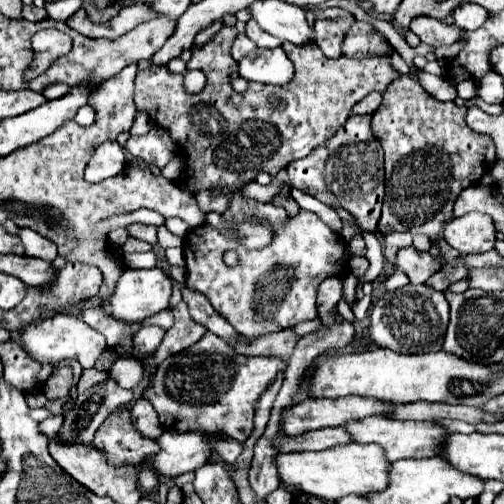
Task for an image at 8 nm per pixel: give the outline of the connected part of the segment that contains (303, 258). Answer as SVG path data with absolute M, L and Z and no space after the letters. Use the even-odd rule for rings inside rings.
M236 196L230 202L224 216L228 220L238 218L238 222L242 218L250 218L250 216L272 220L274 222L274 240L272 240L270 246L266 246L262 250L246 250L238 240L224 238L222 234L218 234L216 230L212 230L206 224L192 228L184 238L184 258L186 258L186 266L188 266L188 278L186 278L188 288L202 292L210 300L214 310L220 316L224 316L234 326L234 330L238 334L242 334L246 338L256 338L256 336L262 336L262 334L280 332L280 330L290 328L298 322L314 320L318 316L318 312L316 312L316 288L318 288L318 284L326 276L348 274L350 254L348 254L348 246L342 240L342 236L336 234L334 230L330 230L316 214L312 214L308 210L300 210L300 214L288 216L284 208L274 208L270 202L262 204L262 202L256 202L256 200L242 198L242 196ZM228 250L238 254L236 266L224 264L224 254Z

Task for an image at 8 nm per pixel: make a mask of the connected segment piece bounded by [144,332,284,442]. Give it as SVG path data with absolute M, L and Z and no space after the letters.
M208 332L198 344L166 358L144 398L154 406L164 430L202 430L206 434L226 434L244 442L254 428L254 410L260 394L272 384L276 374L284 368L280 358L246 358L232 350L222 338Z

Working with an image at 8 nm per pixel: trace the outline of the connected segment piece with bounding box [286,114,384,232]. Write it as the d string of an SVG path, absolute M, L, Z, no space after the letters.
M366 114L364 116L350 116L346 120L346 124L334 134L334 138L330 138L326 144L316 148L306 158L290 162L286 172L288 172L288 180L290 180L292 188L308 192L332 208L342 206L346 212L350 212L356 218L356 222L360 224L362 230L366 230L366 232L376 230L382 200L384 200L384 158L382 158L382 146L370 130L370 114L368 116Z

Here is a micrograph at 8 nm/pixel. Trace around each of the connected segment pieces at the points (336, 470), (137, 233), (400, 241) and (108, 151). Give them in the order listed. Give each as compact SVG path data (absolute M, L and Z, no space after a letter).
M344 444L332 446L322 452L290 452L278 454L278 478L284 486L294 488L296 492L304 492L314 498L330 498L332 502L348 496L348 494L368 494L376 490L384 490L386 470L390 462L384 458L384 452L378 444Z
M130 224L128 226L128 234L144 240L148 244L156 244L156 226L148 226L148 224Z
M402 232L388 234L386 242L384 242L384 256L386 256L386 260L392 264L396 252L400 248L406 248L406 246L412 246L412 234L402 234Z
M106 142L96 148L94 156L86 166L84 176L88 182L102 182L110 176L116 176L124 168L126 168L124 150L118 146L118 142Z

